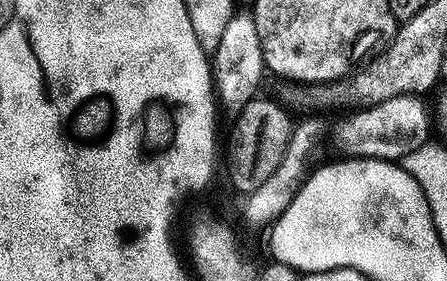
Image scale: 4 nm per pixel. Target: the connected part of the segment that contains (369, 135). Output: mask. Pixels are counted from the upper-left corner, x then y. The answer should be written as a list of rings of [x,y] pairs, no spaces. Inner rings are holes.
[[[396,96],[373,105],[370,108],[358,109],[357,111],[348,113],[335,128],[333,132],[333,142],[340,151],[339,154],[350,159],[378,159],[400,161],[412,153],[415,149],[419,149],[431,136],[431,116],[428,107],[420,101],[420,97]]]

